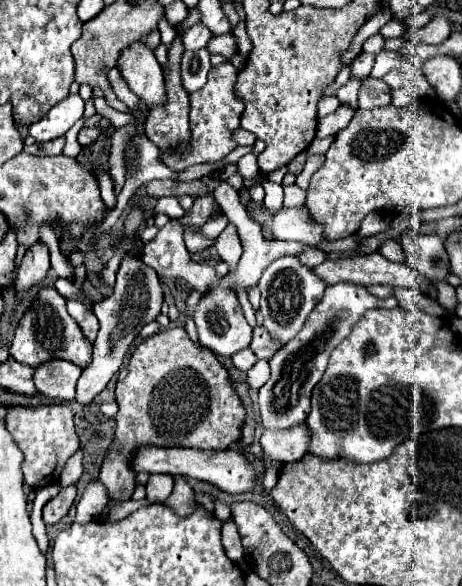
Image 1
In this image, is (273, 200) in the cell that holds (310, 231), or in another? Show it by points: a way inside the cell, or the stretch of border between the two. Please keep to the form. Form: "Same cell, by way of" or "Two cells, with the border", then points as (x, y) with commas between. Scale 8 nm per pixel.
Two cells, with the border (261, 204), (266, 206), (268, 210), (270, 210), (270, 212), (274, 212), (274, 214), (276, 214), (276, 212), (278, 212), (280, 208), (284, 207)

